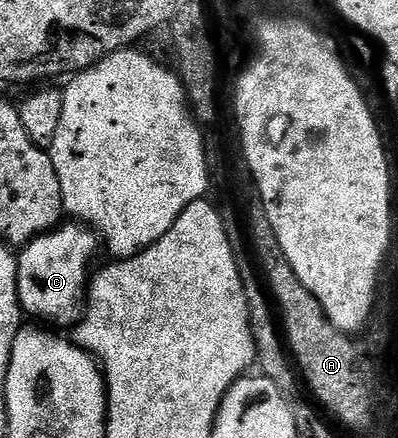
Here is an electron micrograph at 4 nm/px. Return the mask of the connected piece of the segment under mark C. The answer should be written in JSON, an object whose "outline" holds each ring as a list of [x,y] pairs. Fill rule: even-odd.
{"outline":[[[64,222],[59,228],[52,229],[45,236],[36,237],[19,249],[16,262],[18,294],[20,307],[29,317],[37,316],[45,320],[40,322],[57,329],[71,329],[80,323],[86,307],[86,289],[93,271],[96,244],[98,248],[98,237],[91,228],[76,222]]]}

